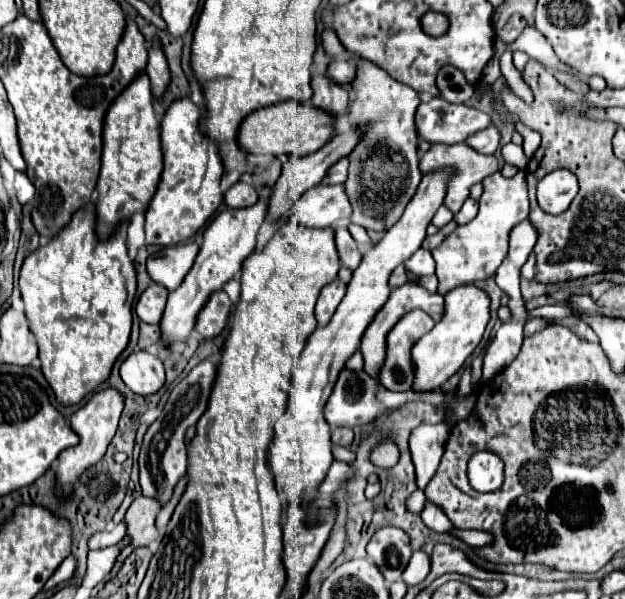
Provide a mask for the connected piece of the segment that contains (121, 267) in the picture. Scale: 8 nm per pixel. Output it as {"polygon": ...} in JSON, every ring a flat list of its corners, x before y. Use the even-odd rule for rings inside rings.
{"polygon":[[86,207,80,209,70,225,48,245,38,247,30,253,20,269,20,293,24,301,24,313,28,317,28,327,38,345,40,369,56,395,58,405,70,407,80,403,88,393,96,391,112,371,114,361,126,349,132,325,132,301,136,293,136,271,126,249,126,229,128,223,120,225,118,231,108,241,98,241,94,233,96,215]]}

